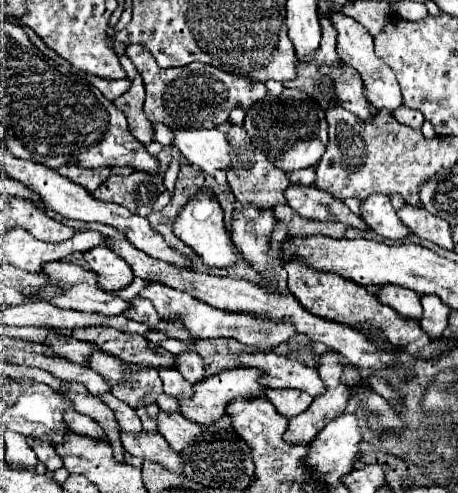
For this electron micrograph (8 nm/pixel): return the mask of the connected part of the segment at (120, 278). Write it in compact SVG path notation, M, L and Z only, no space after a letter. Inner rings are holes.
M106 246L88 250L84 258L90 264L90 268L98 274L104 290L122 290L134 280L130 266L126 266L126 262Z

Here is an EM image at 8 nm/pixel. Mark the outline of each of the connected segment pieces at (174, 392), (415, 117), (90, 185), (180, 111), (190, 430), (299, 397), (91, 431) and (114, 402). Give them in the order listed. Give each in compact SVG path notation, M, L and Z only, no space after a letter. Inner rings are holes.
M158 370L160 372L160 378L164 382L164 392L168 396L174 396L174 398L192 398L194 390L192 386L182 378L182 374L178 374L178 370Z
M404 105L396 109L393 112L393 116L399 123L405 124L414 129L421 129L425 121L421 112L414 109L410 109L409 107L406 107Z
M62 166L62 168L58 168L58 172L62 172L62 176L70 178L72 182L80 182L86 190L92 190L92 192L100 184L104 184L112 174L116 174L114 170L120 170L120 168L94 168L94 170L78 168L78 166Z
M128 46L126 56L134 62L146 86L144 114L150 122L162 122L172 130L190 128L218 128L224 124L232 108L248 110L252 104L266 96L266 86L260 82L250 82L248 78L238 78L234 74L222 72L214 66L192 62L182 68L162 70L144 46Z
M158 414L158 432L168 440L168 444L176 452L184 452L186 448L194 446L196 438L206 432L204 426L182 418L182 414Z
M266 390L266 398L286 418L294 418L294 416L302 414L314 400L308 394L298 392L298 390Z
M66 410L66 422L70 422L70 428L74 434L82 434L94 440L106 440L104 430L92 418L86 418L84 414L78 414L76 410Z
M106 394L106 398L102 398L102 402L106 402L106 406L110 406L110 410L114 412L120 428L126 432L126 434L142 434L142 424L140 424L140 418L136 416L136 412L124 404L122 400L114 398L112 394Z

